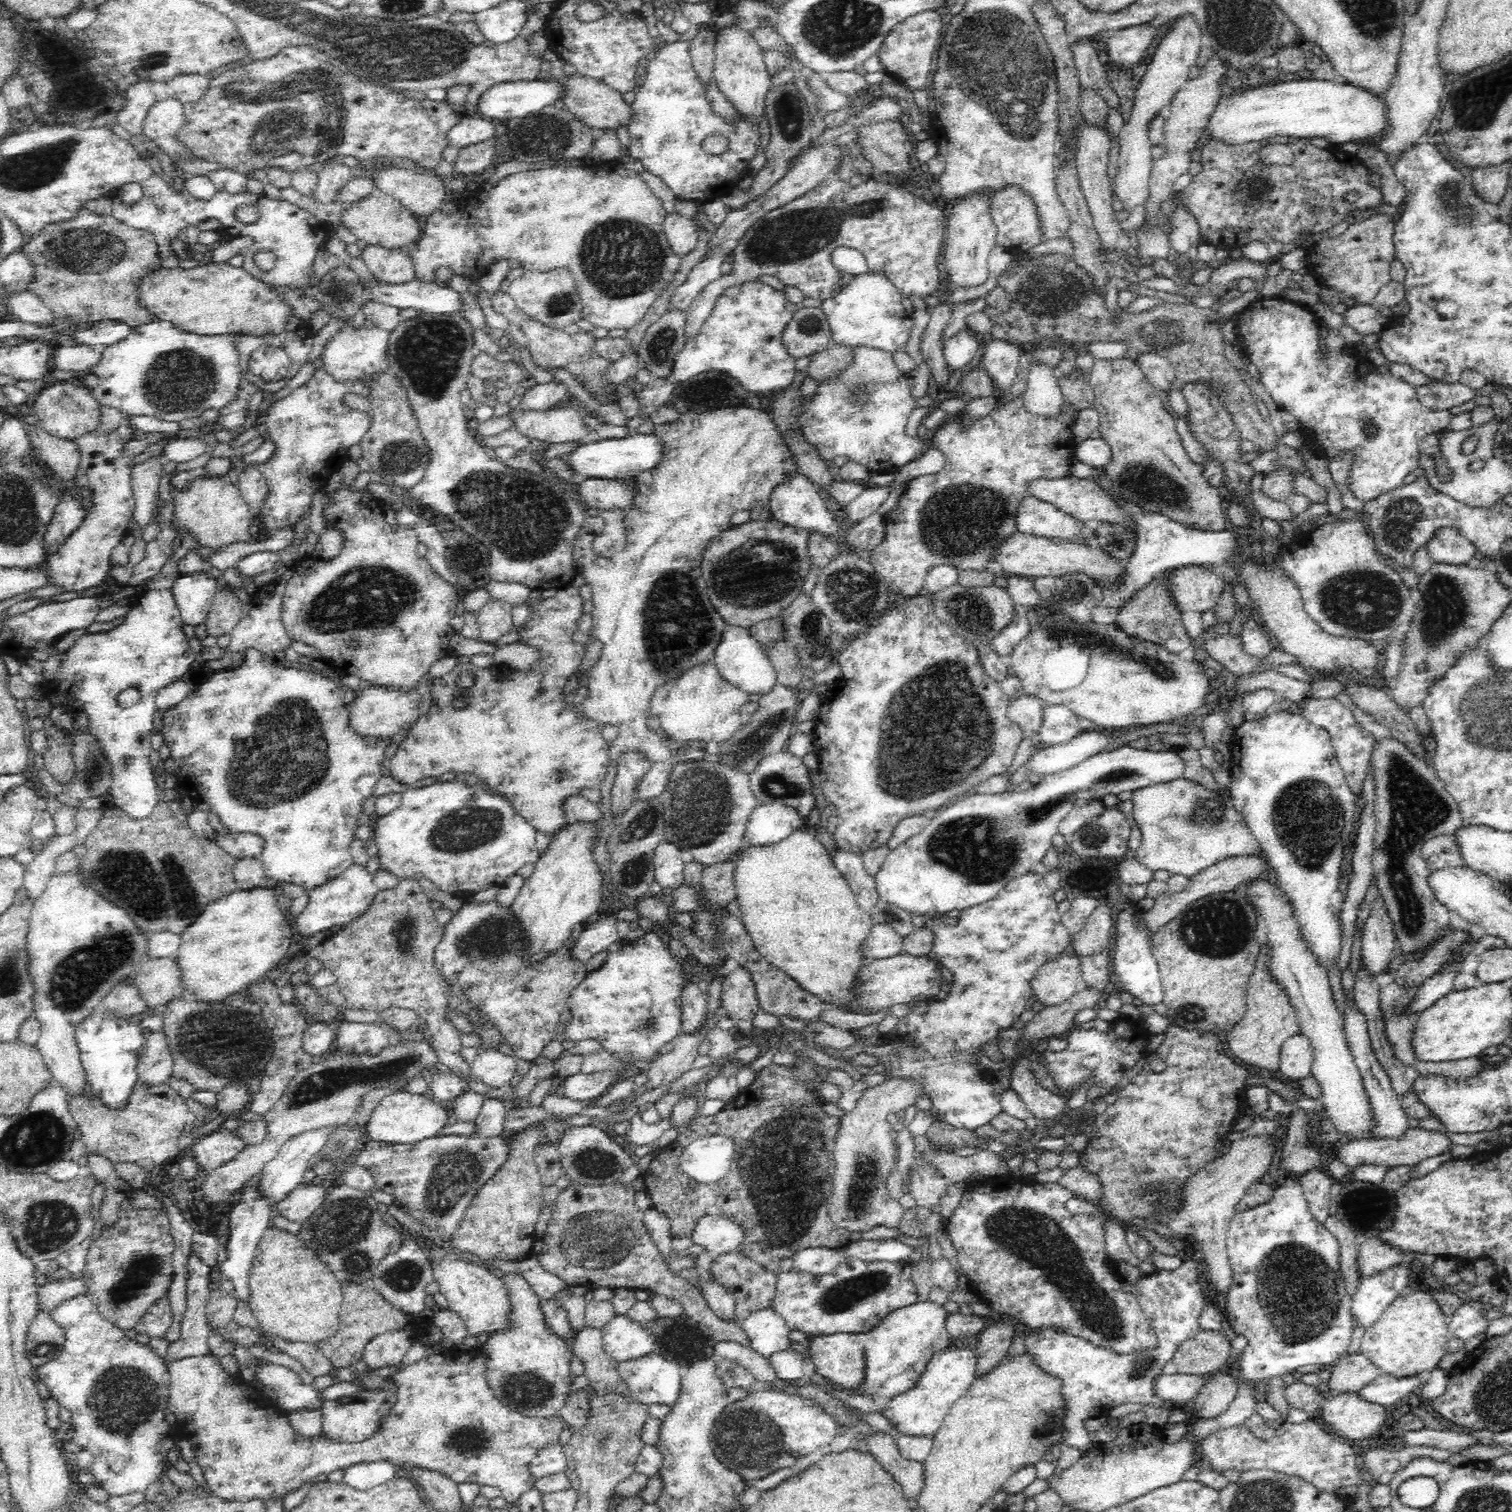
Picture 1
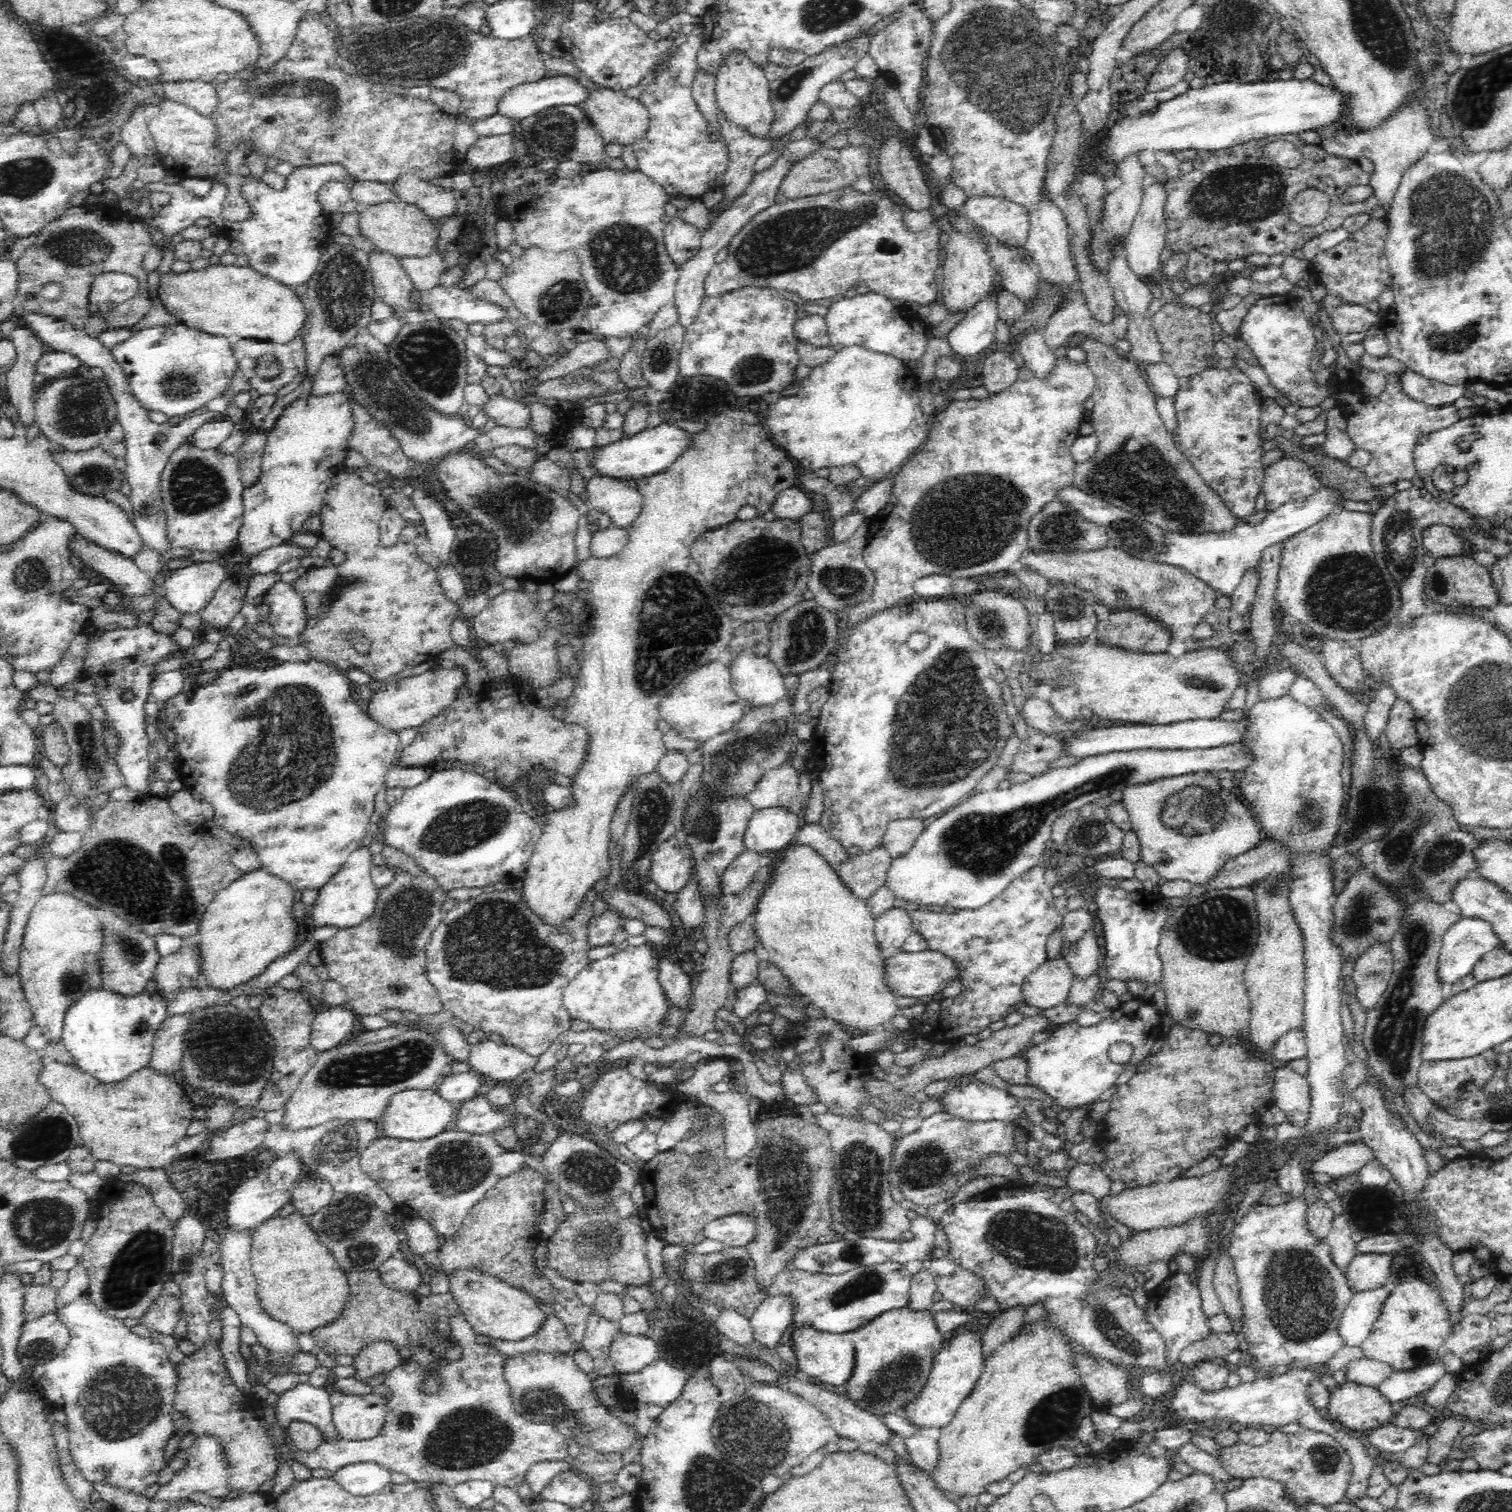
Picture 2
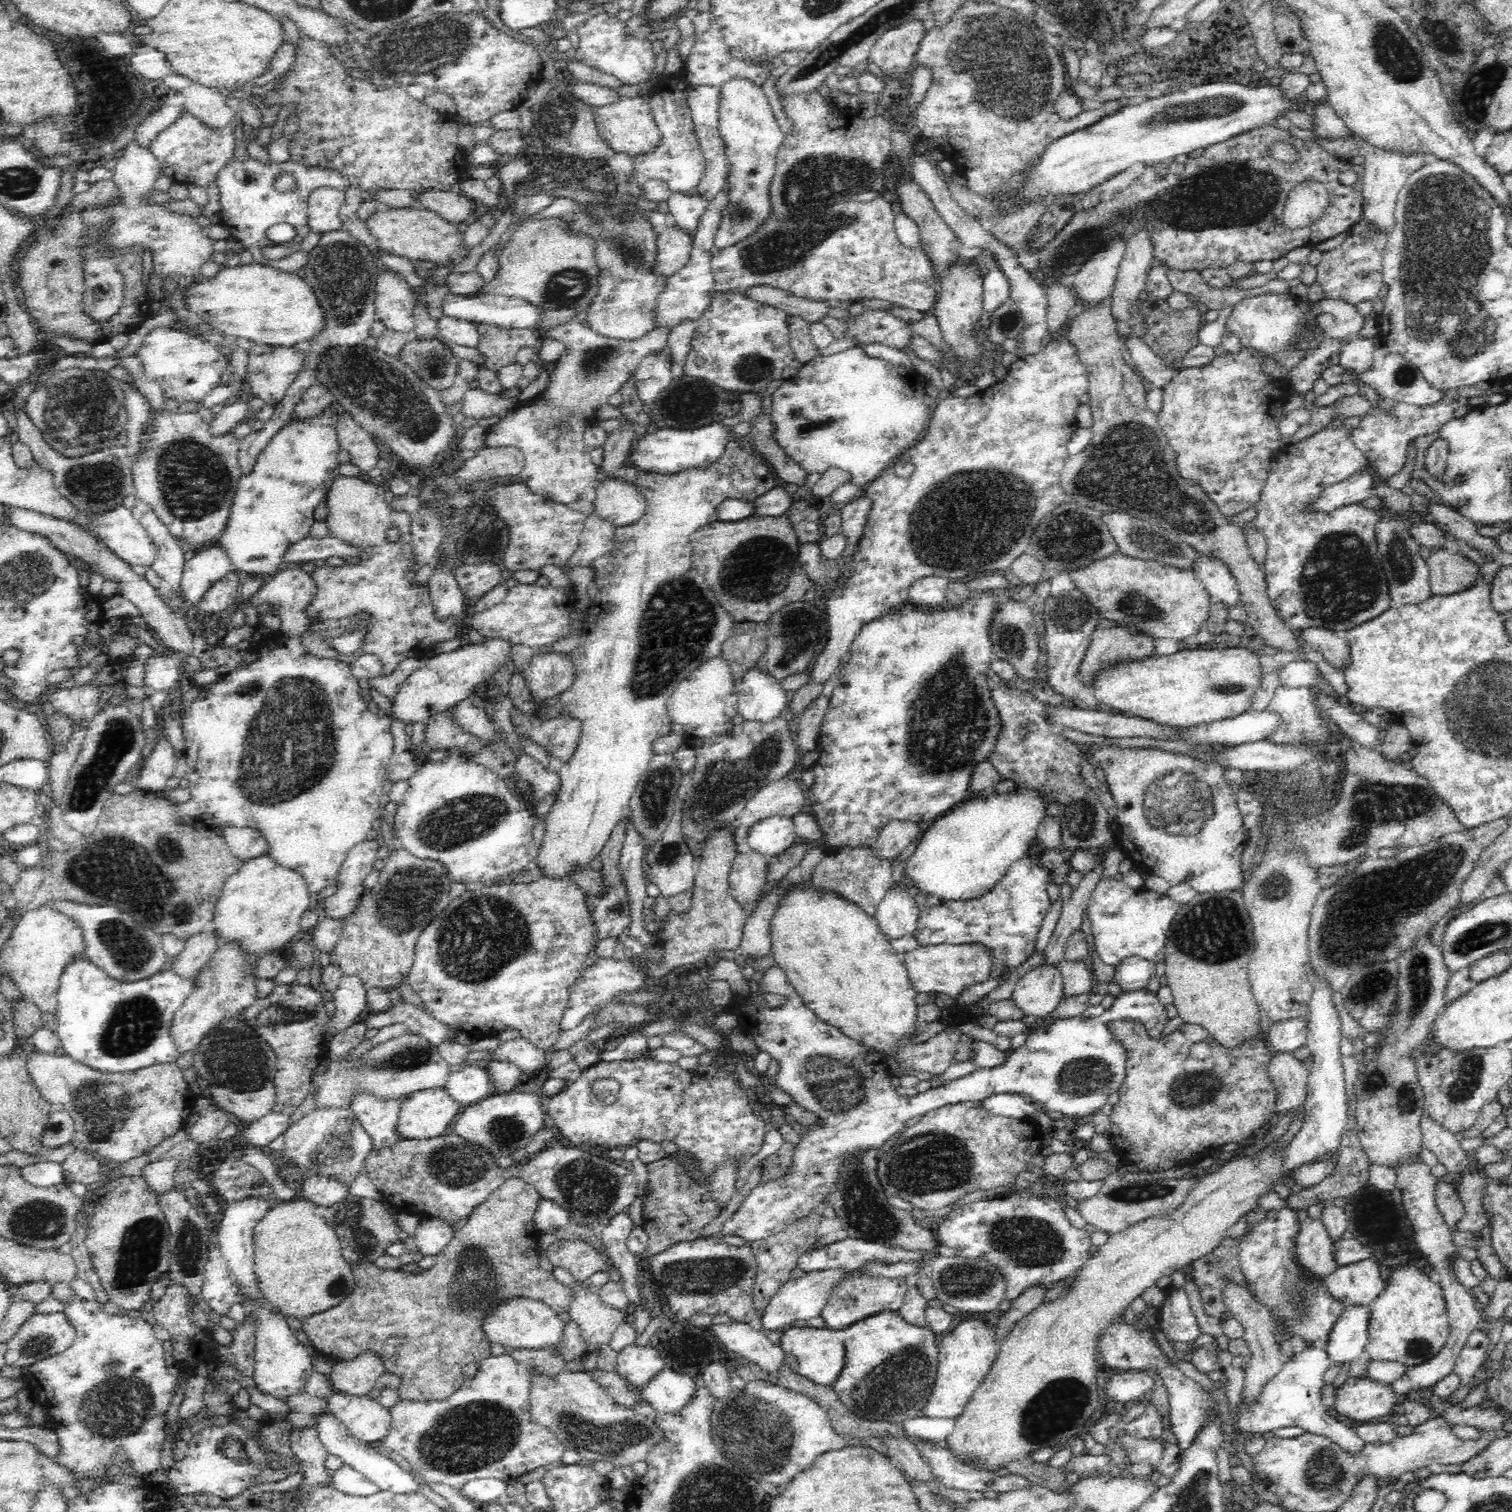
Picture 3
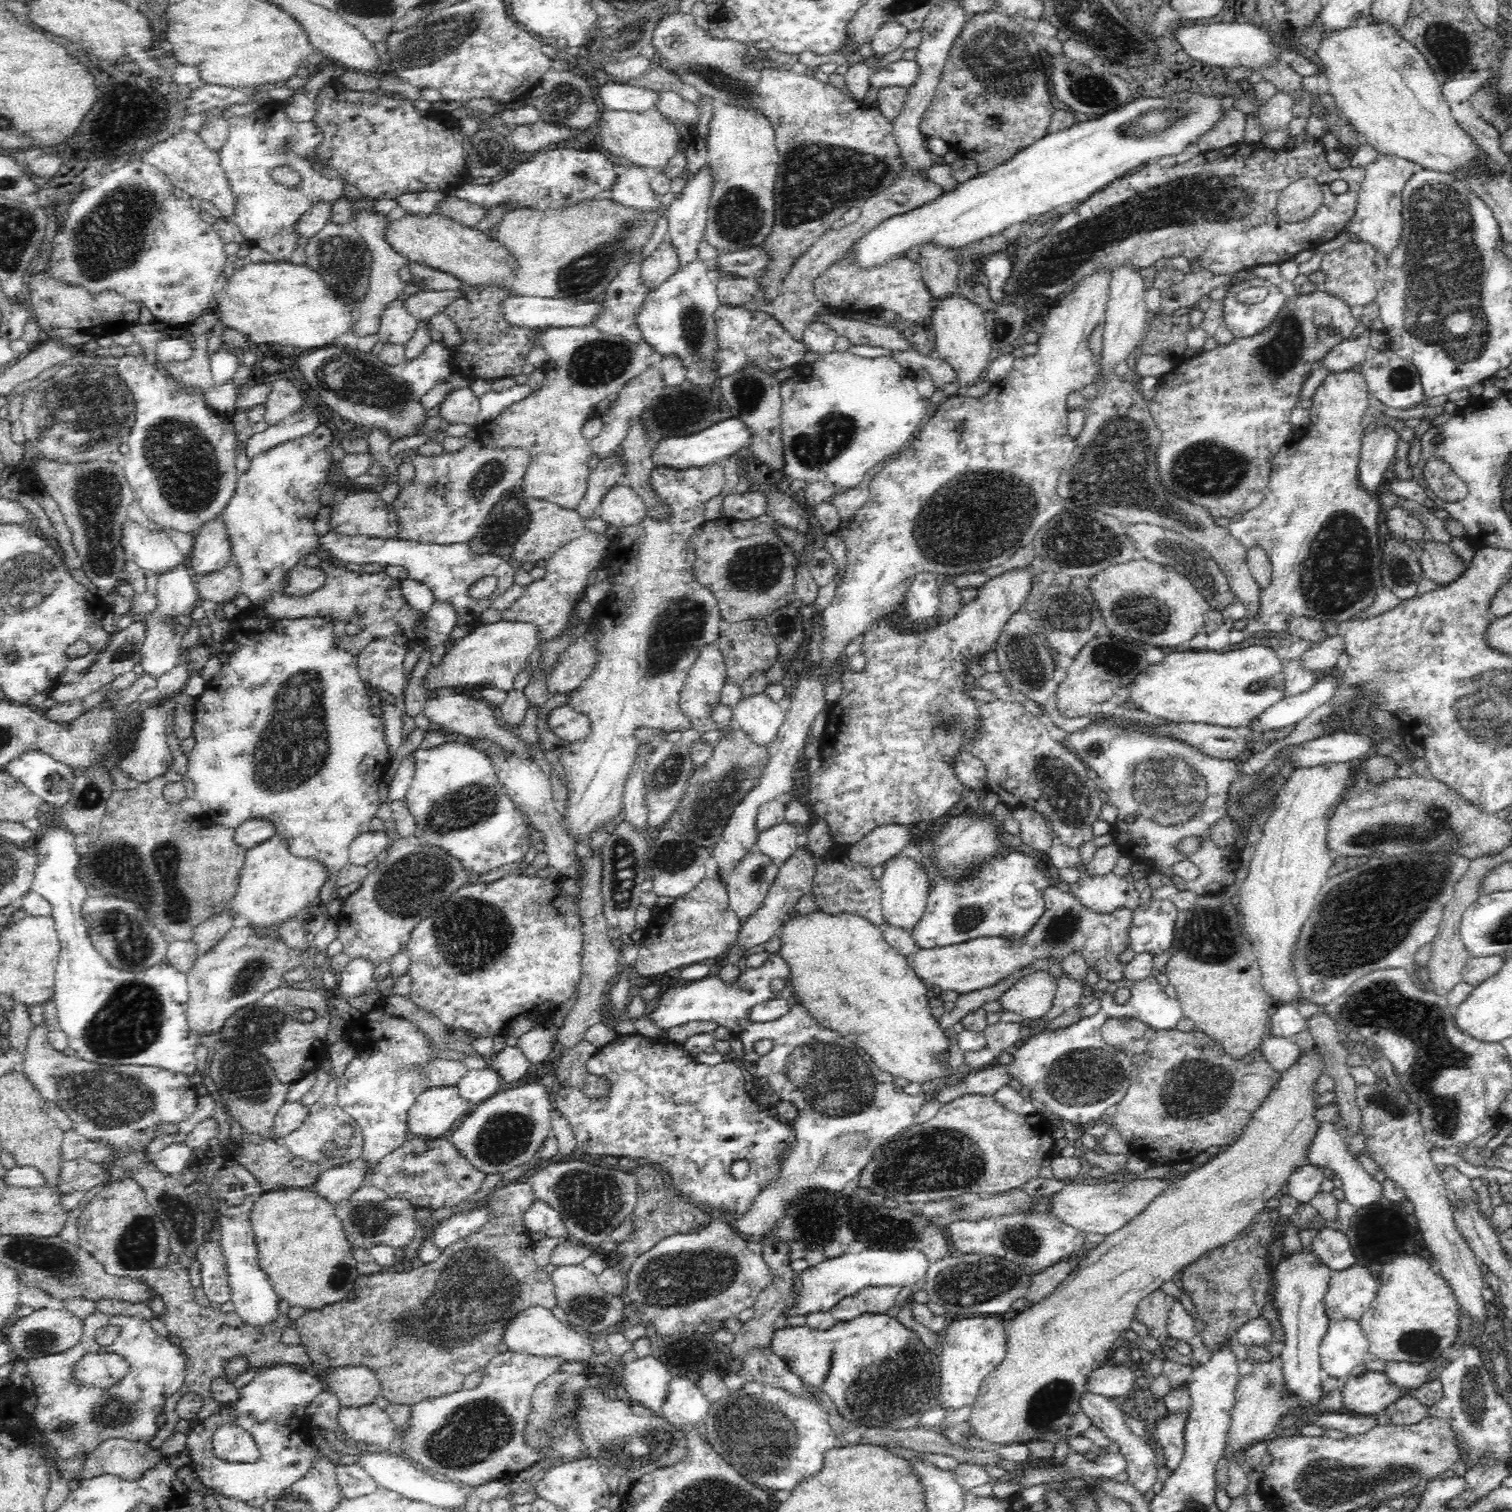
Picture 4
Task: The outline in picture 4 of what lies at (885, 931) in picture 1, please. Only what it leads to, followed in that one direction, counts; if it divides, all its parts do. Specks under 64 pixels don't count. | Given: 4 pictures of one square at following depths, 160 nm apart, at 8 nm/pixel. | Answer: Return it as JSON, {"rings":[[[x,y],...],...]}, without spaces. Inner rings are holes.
{"rings":[[[904,855],[890,859],[884,864],[884,872],[880,880],[883,890],[881,909],[884,926],[913,931],[925,911],[927,896],[931,888],[927,874],[928,871],[924,867],[924,863],[915,862],[912,858]]]}

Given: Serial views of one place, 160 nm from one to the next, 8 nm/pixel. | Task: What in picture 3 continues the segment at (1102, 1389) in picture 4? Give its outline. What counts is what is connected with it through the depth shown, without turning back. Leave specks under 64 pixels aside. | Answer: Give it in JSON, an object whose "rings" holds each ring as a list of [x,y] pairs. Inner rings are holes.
{"rings":[[[1147,1370],[1125,1371],[1110,1376],[1101,1394],[1122,1405],[1128,1401],[1142,1399],[1146,1392],[1153,1391],[1154,1386],[1156,1386],[1156,1380]]]}

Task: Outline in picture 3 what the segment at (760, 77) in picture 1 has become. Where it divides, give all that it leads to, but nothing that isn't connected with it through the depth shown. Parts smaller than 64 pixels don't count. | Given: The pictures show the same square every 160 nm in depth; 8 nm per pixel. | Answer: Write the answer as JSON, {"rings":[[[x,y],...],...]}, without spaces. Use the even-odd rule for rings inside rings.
{"rings":[[[730,78],[720,87],[719,126],[726,141],[726,184],[733,186],[714,244],[719,249],[745,239],[771,214],[769,188],[775,175],[775,156],[784,142],[773,108],[761,84],[748,78]]]}

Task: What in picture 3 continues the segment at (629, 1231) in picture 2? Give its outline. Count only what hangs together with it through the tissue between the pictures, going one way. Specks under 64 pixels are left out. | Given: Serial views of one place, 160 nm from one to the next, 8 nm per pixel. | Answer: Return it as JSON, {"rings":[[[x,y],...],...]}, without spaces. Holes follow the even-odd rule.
{"rings":[[[557,1238],[548,1246],[546,1256],[550,1258],[552,1266],[567,1270],[576,1280],[588,1281],[596,1272],[612,1272],[620,1270],[608,1254],[596,1250],[596,1246],[584,1240],[568,1240]]]}

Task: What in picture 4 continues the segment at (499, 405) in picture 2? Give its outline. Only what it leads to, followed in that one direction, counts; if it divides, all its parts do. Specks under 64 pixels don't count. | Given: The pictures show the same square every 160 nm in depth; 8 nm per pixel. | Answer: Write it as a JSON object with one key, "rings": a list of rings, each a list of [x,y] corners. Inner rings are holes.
{"rings":[[[468,387],[451,390],[440,404],[438,416],[450,424],[464,423],[476,429],[477,414],[480,410],[480,397]]]}

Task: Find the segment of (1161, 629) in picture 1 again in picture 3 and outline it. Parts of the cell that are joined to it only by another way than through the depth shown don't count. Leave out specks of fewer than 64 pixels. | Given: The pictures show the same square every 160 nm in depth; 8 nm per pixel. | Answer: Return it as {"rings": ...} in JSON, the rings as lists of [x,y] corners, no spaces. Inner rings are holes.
{"rings":[[[1100,618],[1096,630],[1092,634],[1090,646],[1080,666],[1085,685],[1092,684],[1096,672],[1102,670],[1104,666],[1108,666],[1108,664],[1132,662],[1132,659],[1143,659],[1150,655],[1154,655],[1154,648],[1156,648],[1154,639],[1152,635],[1144,633],[1144,631],[1138,629],[1138,627],[1130,627],[1116,621]]]}

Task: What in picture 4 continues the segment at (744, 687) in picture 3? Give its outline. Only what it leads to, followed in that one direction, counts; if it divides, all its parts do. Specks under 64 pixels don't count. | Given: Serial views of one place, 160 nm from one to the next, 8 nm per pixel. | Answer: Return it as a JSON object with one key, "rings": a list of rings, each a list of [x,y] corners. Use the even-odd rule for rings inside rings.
{"rings":[[[755,692],[739,700],[732,708],[732,722],[756,743],[768,745],[784,720],[786,705],[786,699],[774,701],[764,692]]]}

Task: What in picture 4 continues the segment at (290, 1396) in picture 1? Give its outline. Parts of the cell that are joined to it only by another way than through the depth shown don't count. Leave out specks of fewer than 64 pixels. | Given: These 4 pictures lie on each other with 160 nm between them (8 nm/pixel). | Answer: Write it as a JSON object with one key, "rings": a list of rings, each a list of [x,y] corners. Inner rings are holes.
{"rings":[[[352,1443],[350,1444],[349,1453],[352,1453],[352,1456],[354,1456],[353,1463],[357,1464],[362,1470],[365,1470],[365,1472],[368,1473],[368,1476],[372,1477],[372,1480],[376,1483],[378,1489],[396,1492],[406,1499],[453,1510],[455,1508],[465,1508],[467,1498],[471,1494],[468,1486],[460,1487],[457,1486],[456,1483],[447,1482],[443,1478],[432,1476],[421,1468],[412,1465],[412,1463],[402,1456],[384,1456],[384,1454],[368,1452],[368,1450],[364,1449],[362,1446]]]}

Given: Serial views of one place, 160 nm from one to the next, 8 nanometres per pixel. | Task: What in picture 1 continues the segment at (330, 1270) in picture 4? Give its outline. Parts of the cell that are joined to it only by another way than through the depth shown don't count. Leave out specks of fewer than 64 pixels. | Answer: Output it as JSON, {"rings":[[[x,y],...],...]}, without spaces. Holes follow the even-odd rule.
{"rings":[[[275,1226],[264,1232],[250,1269],[248,1283],[250,1298],[247,1303],[263,1332],[273,1334],[286,1342],[317,1344],[332,1338],[338,1332],[343,1291],[340,1290],[340,1284],[334,1278],[334,1274],[330,1274],[330,1270],[326,1270],[326,1266],[322,1266],[322,1262],[314,1258],[313,1250],[301,1244],[302,1241],[296,1233],[289,1233]]]}

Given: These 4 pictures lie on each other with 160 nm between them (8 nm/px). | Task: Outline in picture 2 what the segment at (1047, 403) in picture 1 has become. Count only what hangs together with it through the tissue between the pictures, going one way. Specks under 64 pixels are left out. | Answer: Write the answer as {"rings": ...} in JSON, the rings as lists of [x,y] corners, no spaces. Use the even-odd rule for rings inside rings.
{"rings":[[[1031,331],[1019,342],[1018,352],[1022,355],[1025,367],[1033,378],[1048,380],[1052,376],[1056,356],[1046,346],[1043,332]]]}

